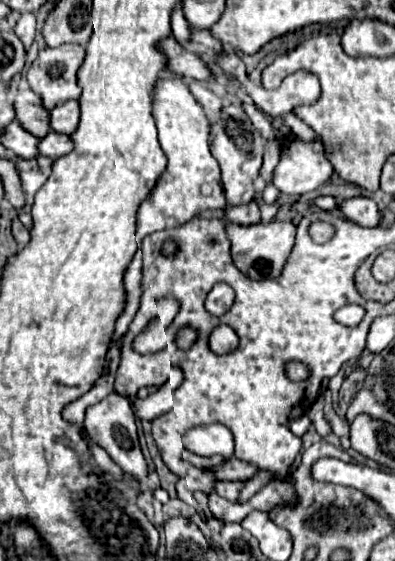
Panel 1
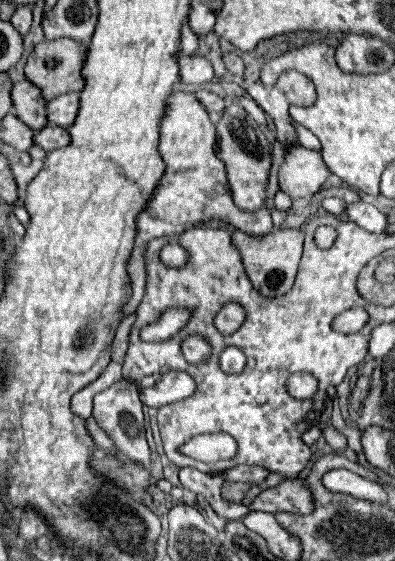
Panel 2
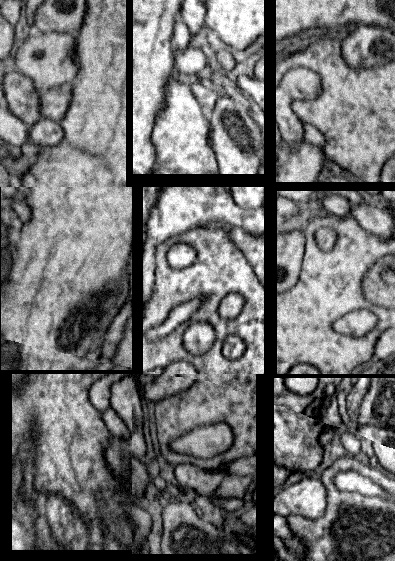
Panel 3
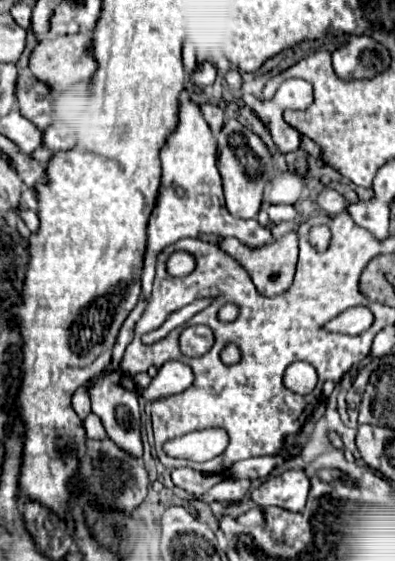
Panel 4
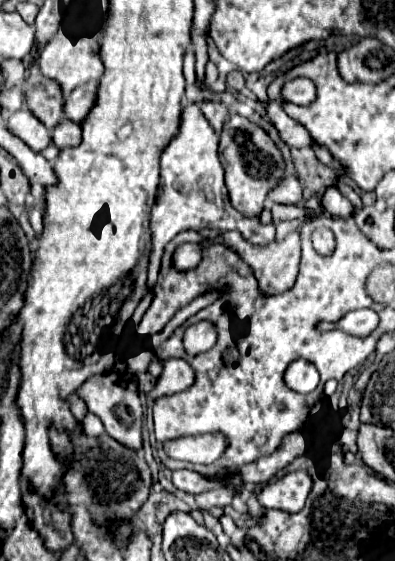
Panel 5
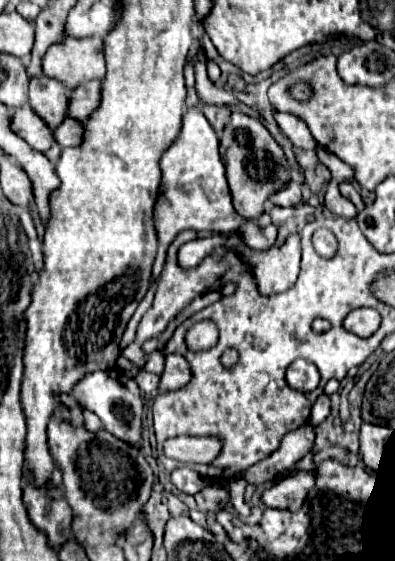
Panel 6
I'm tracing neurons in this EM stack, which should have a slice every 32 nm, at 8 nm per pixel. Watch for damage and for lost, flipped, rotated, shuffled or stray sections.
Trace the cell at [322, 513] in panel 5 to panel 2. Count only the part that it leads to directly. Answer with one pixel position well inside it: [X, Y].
[350, 542]

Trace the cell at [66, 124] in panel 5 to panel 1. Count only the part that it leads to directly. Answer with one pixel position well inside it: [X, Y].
[54, 145]

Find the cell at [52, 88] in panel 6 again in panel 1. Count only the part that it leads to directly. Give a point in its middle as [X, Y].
[32, 116]

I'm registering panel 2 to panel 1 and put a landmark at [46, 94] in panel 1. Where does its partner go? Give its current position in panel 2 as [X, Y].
[40, 87]

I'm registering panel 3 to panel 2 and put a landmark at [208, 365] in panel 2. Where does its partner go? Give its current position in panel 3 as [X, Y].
[209, 354]

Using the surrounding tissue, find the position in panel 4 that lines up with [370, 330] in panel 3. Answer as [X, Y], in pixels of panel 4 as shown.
[363, 329]

